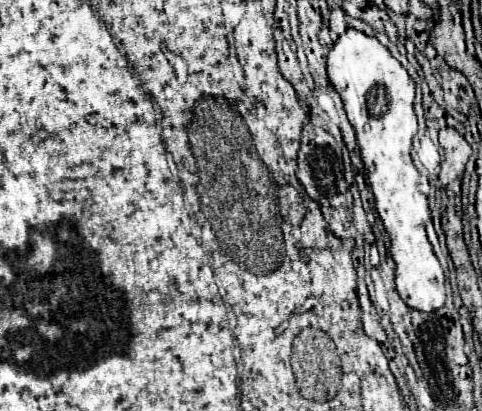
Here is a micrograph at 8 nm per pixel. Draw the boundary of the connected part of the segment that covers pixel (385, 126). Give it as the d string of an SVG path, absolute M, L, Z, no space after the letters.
M348 28L332 46L328 54L328 78L336 92L342 96L344 110L348 114L350 124L356 130L356 140L360 144L360 156L364 162L366 182L376 196L376 210L382 218L382 224L390 236L390 252L396 262L396 290L400 298L422 312L434 312L444 306L444 270L432 250L432 244L426 236L424 222L430 218L428 198L420 192L420 172L412 164L410 150L412 138L418 130L416 114L414 114L414 80L408 76L406 68L390 54L386 46L382 46L374 36L366 36L356 28Z

